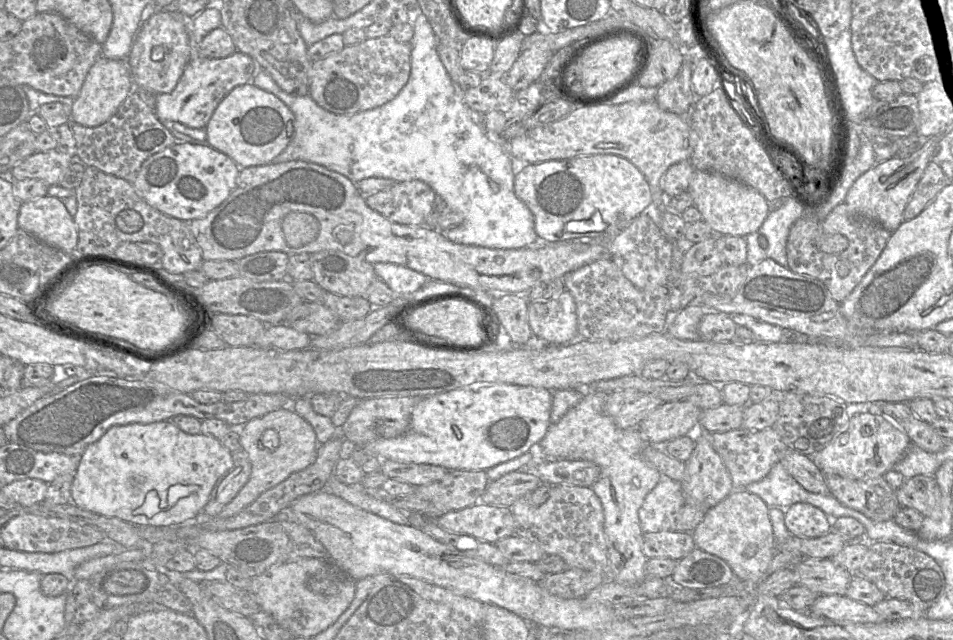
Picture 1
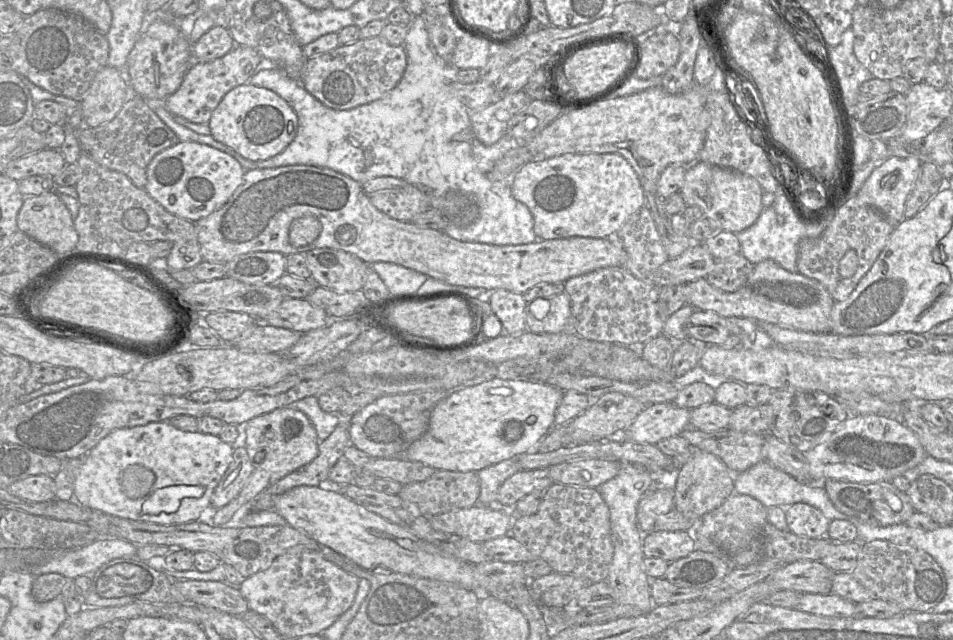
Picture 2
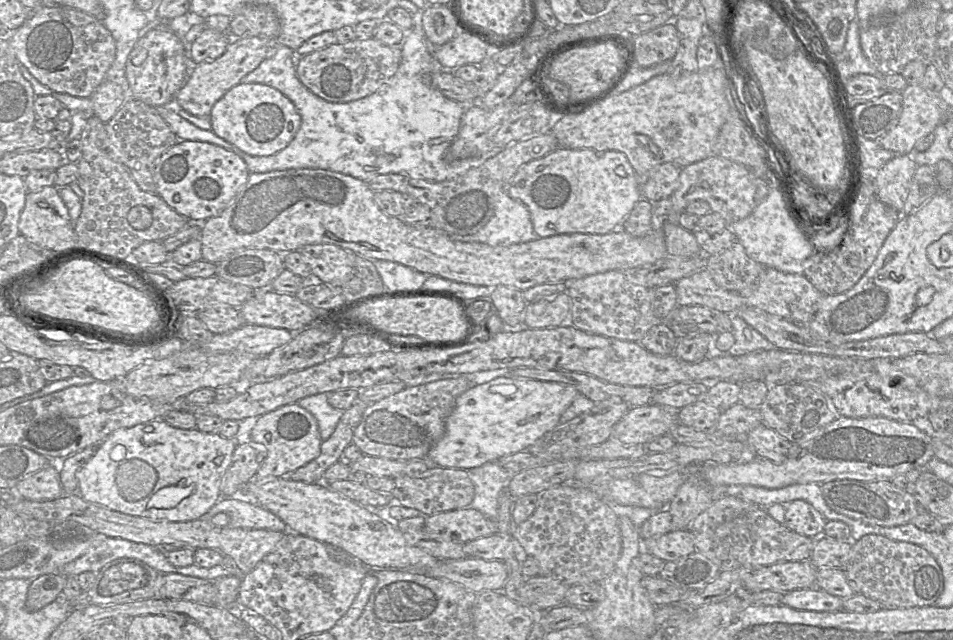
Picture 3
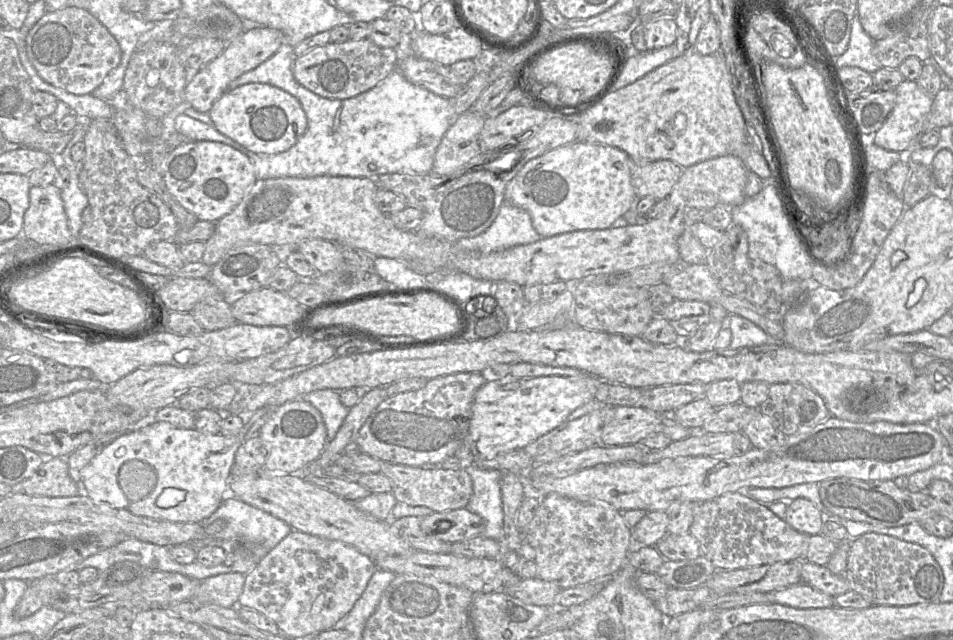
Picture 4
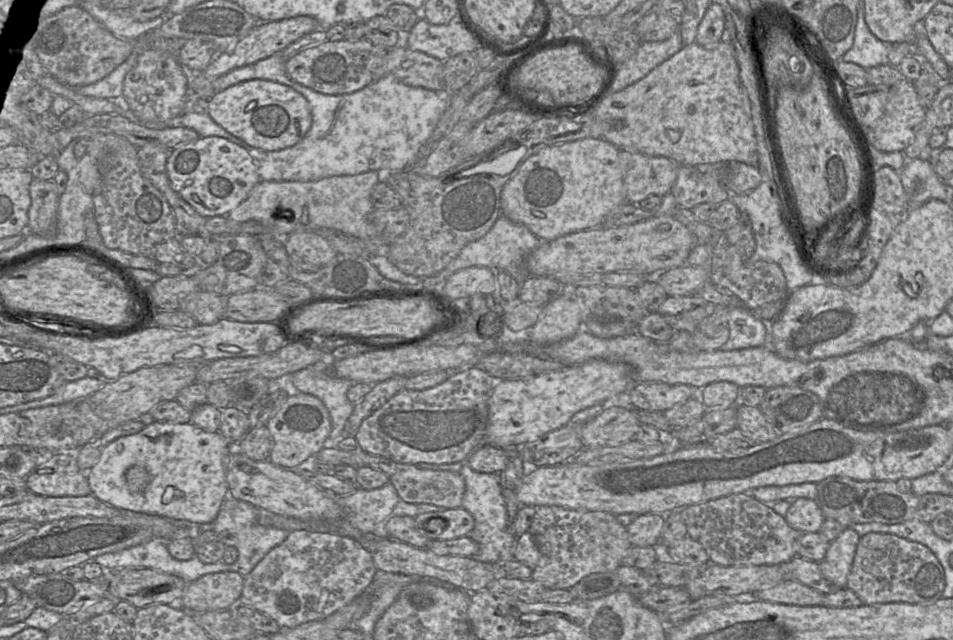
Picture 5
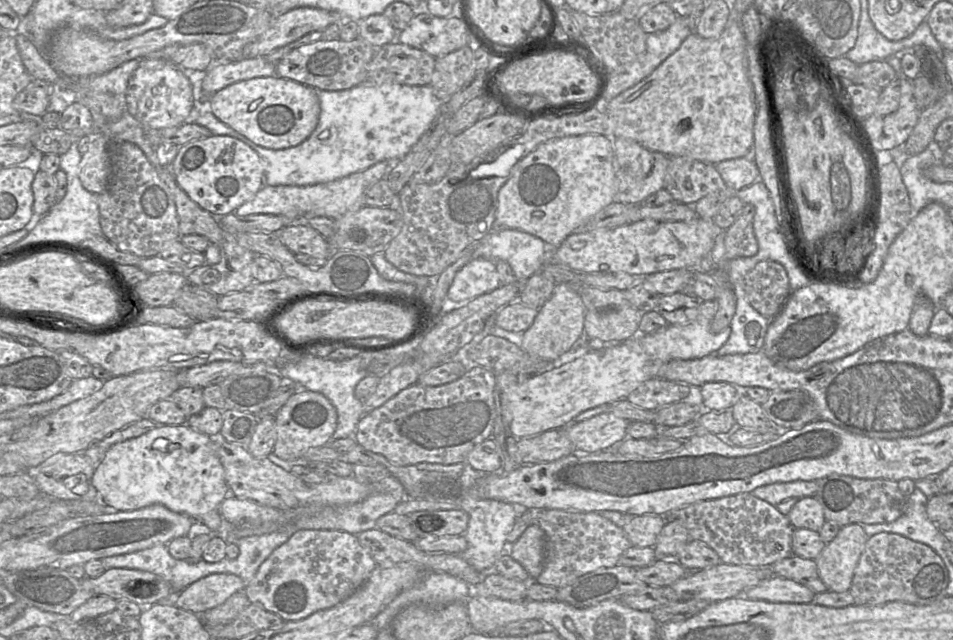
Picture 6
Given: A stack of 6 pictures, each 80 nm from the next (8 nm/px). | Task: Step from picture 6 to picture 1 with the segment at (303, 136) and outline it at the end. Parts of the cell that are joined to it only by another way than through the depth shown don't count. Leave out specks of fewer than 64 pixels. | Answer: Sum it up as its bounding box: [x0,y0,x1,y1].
[206,83,295,167]

